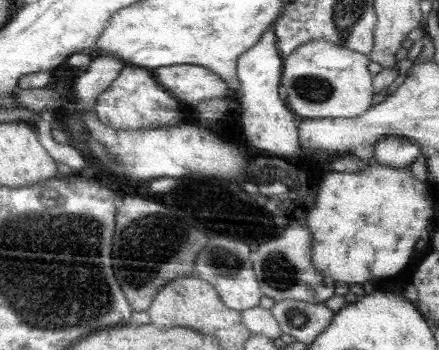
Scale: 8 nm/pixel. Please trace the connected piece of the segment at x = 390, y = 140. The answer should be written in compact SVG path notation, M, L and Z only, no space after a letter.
M387 135L374 144L375 161L397 168L410 167L423 152L412 138Z

